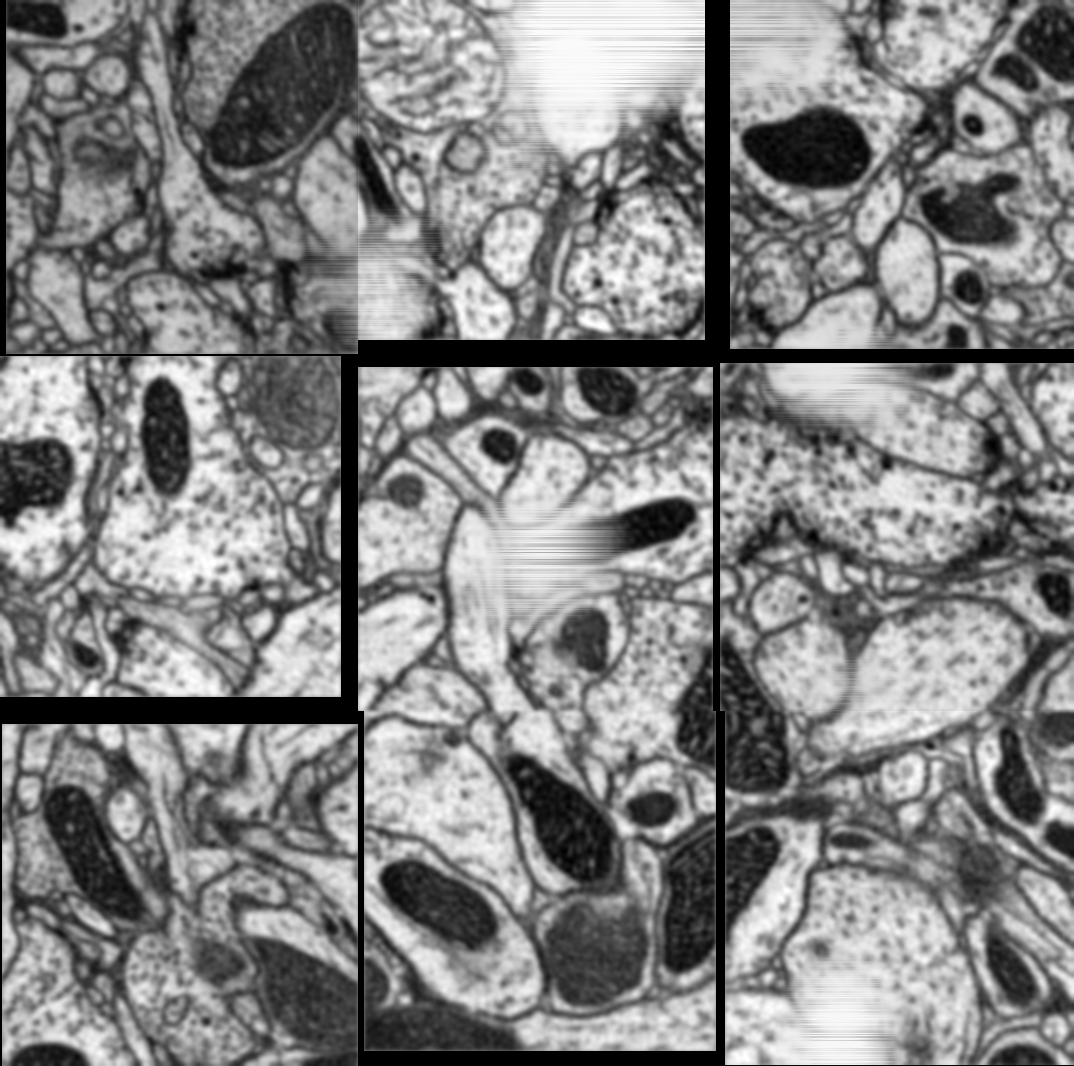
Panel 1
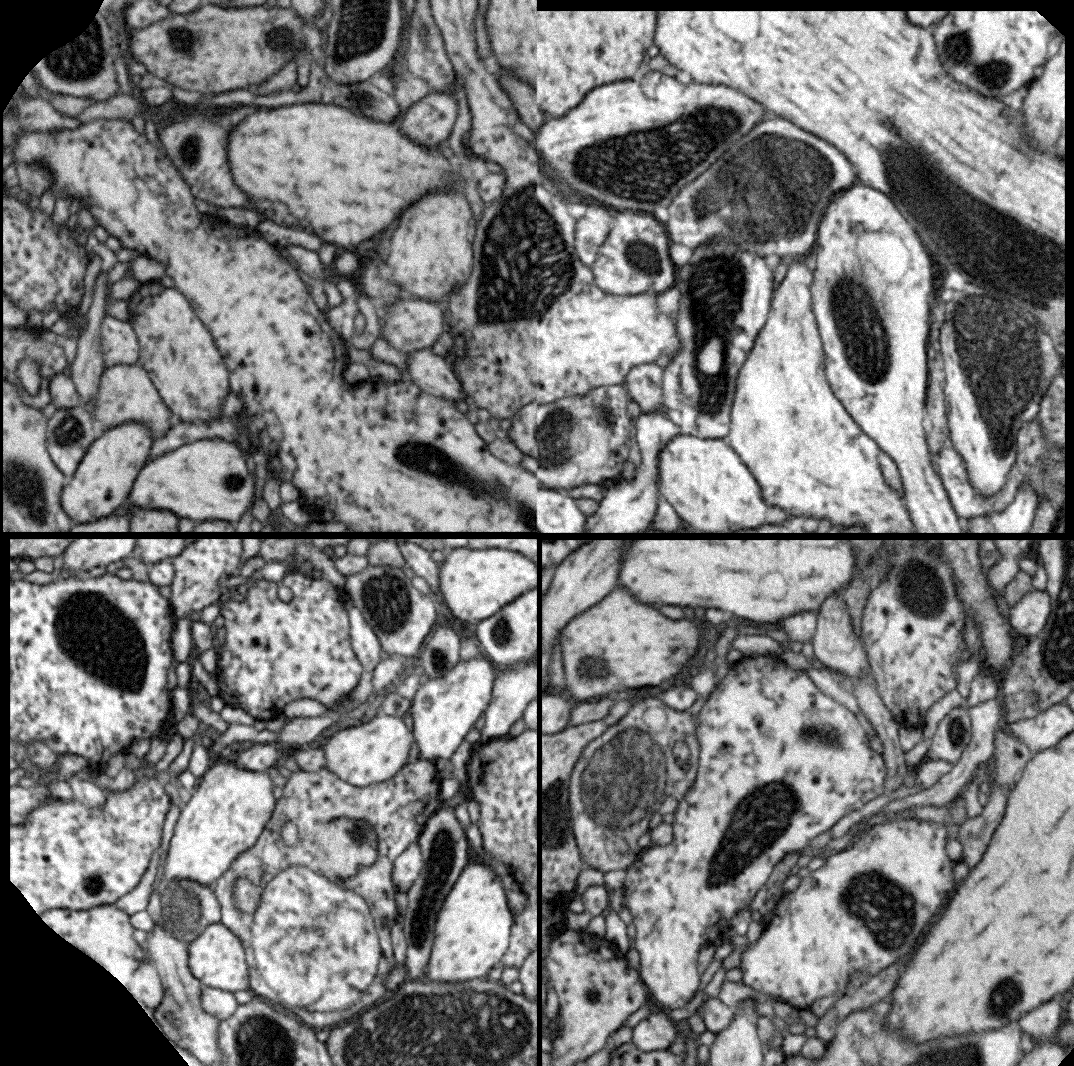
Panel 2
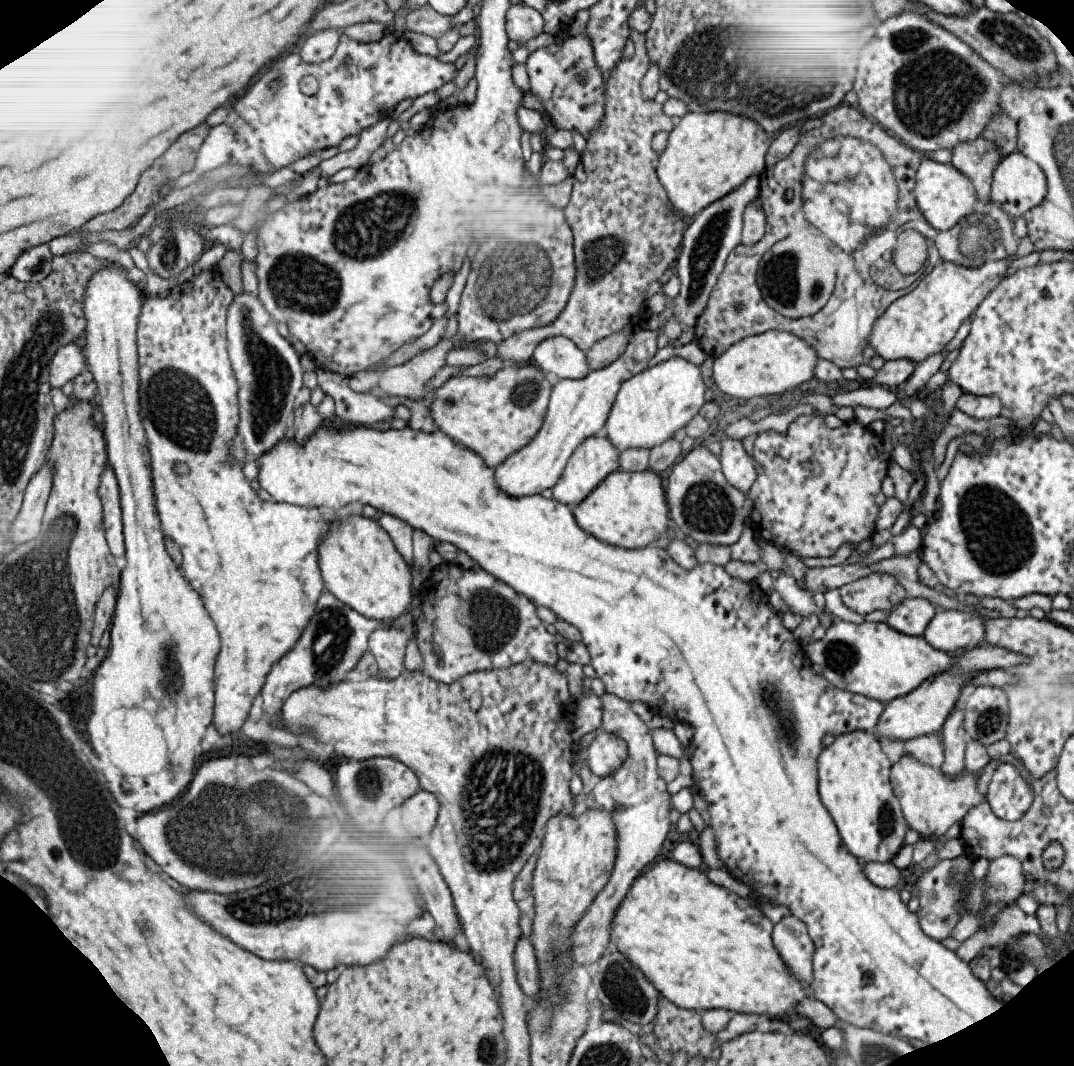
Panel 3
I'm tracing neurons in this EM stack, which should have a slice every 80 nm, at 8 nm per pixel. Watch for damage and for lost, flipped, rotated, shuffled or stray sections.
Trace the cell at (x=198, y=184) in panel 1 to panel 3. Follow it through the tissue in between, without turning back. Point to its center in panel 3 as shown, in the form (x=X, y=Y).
(x=565, y=79)

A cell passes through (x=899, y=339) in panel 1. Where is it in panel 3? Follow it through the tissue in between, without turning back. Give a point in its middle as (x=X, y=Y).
(x=927, y=749)

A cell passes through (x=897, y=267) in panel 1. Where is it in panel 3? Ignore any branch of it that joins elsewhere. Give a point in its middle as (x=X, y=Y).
(x=924, y=710)

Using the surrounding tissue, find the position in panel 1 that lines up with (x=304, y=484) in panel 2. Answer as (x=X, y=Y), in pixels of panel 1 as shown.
(x=748, y=417)

